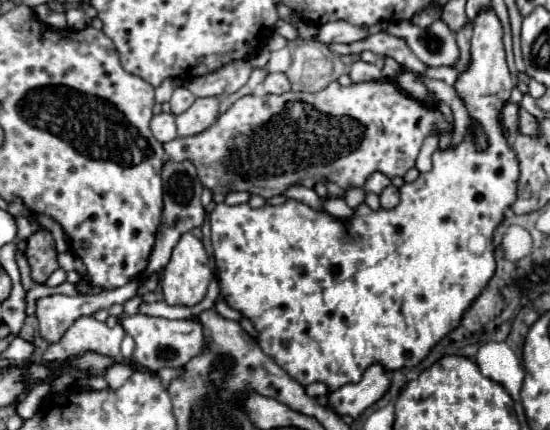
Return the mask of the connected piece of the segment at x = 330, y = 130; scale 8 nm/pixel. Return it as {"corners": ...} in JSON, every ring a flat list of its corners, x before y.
{"corners":[[378,79,378,81,364,81,364,83,352,83,348,87,342,87,338,81,330,83,326,89,318,91,318,93,300,93,300,91,286,91,282,95,262,95,262,97,256,97,256,95,244,95,240,97,226,113,222,113,212,125,210,129,204,129,202,133,194,135,194,137,176,137,174,141,168,141,164,143,164,151,168,155,170,161,190,161,194,163,196,167,196,173,198,173,198,179,202,181,202,185,206,189,212,191,212,201,214,203,222,203,224,197,230,193,230,191,248,191,248,193,256,193,256,195,262,195,266,199,274,197,274,195,280,195,284,193,290,185,302,185,306,179,306,187,314,187,316,183,336,183,340,185,344,191,352,189,352,187,364,187,366,179,374,173,374,171,380,171,384,173,386,177,394,179,394,177,404,177,408,169,414,167,416,163,416,157,418,157,418,151,420,151,420,145,422,141,428,137,428,135,446,135,446,133,452,133,454,127,450,121,446,121,446,117,438,111,438,107,430,107,428,103,422,103,414,97,410,97,408,93,404,93,394,81,384,81,384,79]]}

